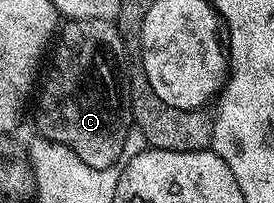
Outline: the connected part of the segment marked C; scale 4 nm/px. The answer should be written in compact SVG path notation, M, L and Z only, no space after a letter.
M77 18L62 27L58 42L55 67L52 68L43 91L41 86L37 94L38 133L50 142L65 144L77 152L77 156L81 156L89 168L100 170L114 166L123 158L127 133L133 128L125 68L123 72L125 47L118 25L111 20Z

